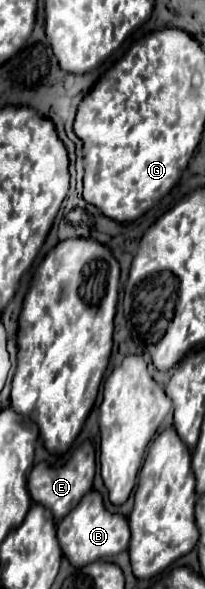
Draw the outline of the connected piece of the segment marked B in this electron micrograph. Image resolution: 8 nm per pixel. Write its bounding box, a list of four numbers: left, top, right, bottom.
[56,489,130,567]

